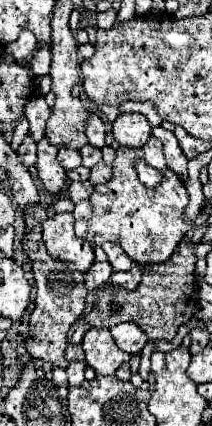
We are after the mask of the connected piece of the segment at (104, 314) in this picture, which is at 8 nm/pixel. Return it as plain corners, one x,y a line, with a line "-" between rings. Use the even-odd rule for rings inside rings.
191,240
183,247
178,247
170,261
150,265
146,267
140,285
134,291
124,291
114,287
110,281
96,291
94,295
94,307
90,313
82,315
78,321
86,321
86,331
92,327
98,329
110,329
118,323
132,321
138,323
138,327
148,333
148,339
164,339
172,341
178,333
178,327
184,325
196,311
195,289
195,256
196,244
-
170,267
170,269
168,269
-
172,271
172,273
168,273
-
170,281
170,283
168,283

